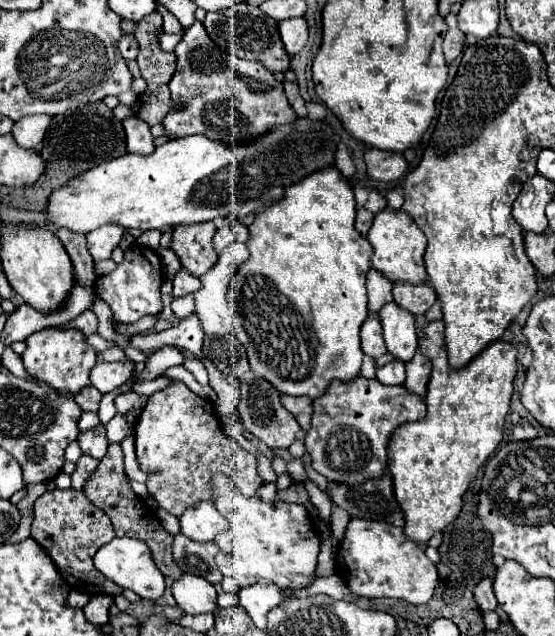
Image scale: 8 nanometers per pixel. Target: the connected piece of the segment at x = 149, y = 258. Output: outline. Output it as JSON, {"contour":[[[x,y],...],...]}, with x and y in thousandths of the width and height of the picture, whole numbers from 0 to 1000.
{"contour":[[[241,387],[223,396],[223,412],[213,415],[205,428],[173,437],[169,456],[173,456],[173,465],[184,469],[202,484],[209,506],[238,509],[263,494],[285,494],[292,487],[288,450],[292,450],[288,406],[267,390]]]}

